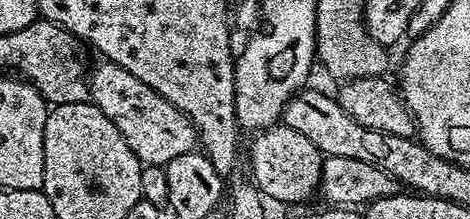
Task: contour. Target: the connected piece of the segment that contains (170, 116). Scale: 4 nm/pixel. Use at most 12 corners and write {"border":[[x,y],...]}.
{"border":[[106,61],[89,99],[144,165],[196,150],[189,117]]}

